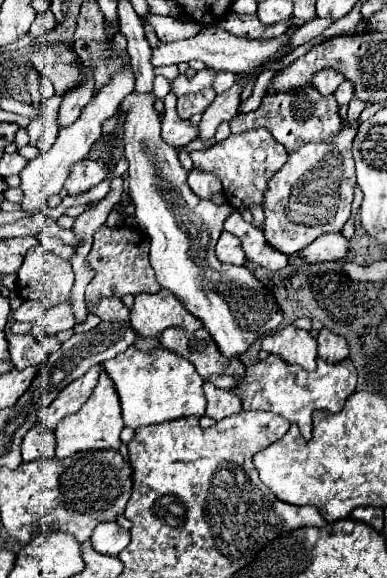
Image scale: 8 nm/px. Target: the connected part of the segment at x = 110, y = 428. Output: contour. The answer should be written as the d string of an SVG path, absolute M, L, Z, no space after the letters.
M107 373L99 375L97 387L93 389L91 397L87 403L73 415L65 417L57 427L55 427L55 437L57 437L57 459L65 459L77 451L95 451L95 449L119 449L121 445L121 429L123 429L123 419L121 419L121 405L117 401L117 391L113 389L111 379Z

